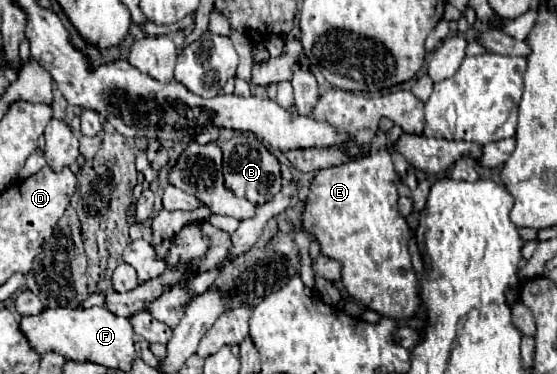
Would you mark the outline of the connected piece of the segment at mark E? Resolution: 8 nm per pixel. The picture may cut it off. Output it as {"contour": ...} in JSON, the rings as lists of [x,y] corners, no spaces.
{"contour":[[[387,150],[315,172],[303,226],[319,240],[321,254],[343,264],[345,290],[387,318],[411,318],[419,306],[417,276],[407,250],[409,226],[397,212],[397,176]]]}

